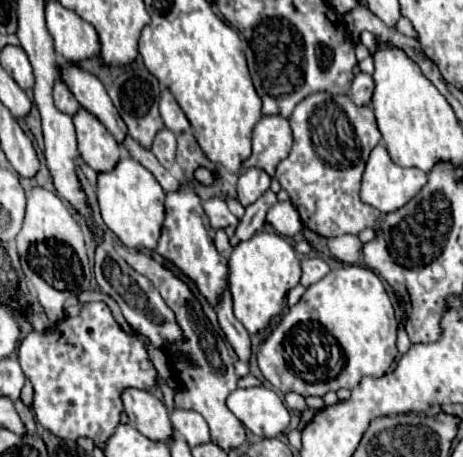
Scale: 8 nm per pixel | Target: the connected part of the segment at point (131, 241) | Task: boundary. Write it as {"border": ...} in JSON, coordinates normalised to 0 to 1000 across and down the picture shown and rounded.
{"border":[[[266,344],[244,374],[214,379],[210,435],[227,492],[261,523],[266,536],[326,549],[339,540],[356,479],[356,418],[305,357],[283,344]]]}

